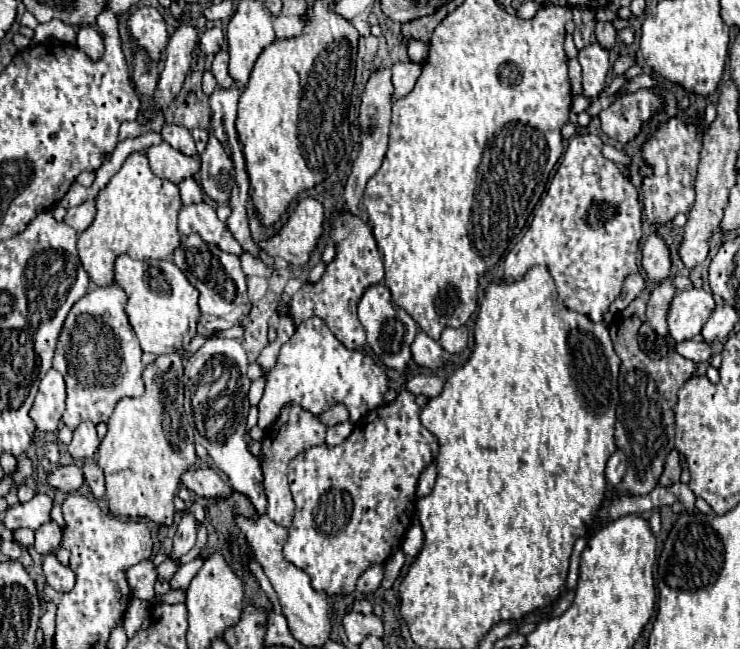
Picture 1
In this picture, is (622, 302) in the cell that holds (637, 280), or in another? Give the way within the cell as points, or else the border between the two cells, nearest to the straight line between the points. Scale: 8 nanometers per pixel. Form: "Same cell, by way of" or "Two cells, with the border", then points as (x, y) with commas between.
Same cell, by way of (631, 292)

